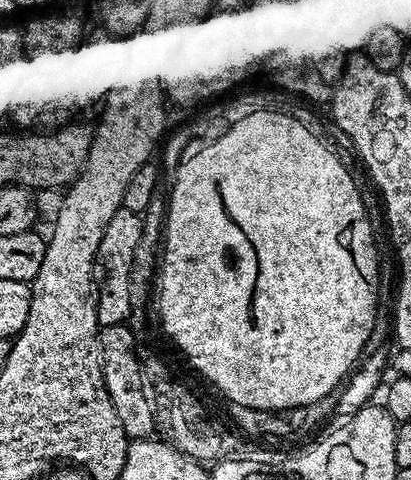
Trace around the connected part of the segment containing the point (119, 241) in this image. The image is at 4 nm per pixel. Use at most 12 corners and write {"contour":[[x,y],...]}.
{"contour":[[121,207],[103,230],[95,292],[101,328],[131,314],[142,213]]}

